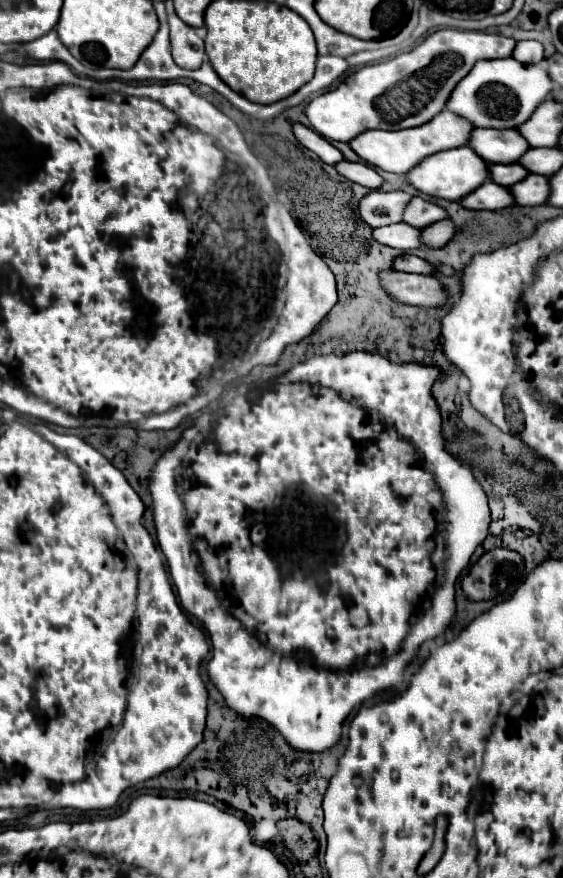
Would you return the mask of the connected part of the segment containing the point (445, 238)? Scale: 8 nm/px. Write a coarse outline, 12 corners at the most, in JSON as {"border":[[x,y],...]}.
{"border":[[452,220],[422,228],[426,248],[440,248],[454,238]]}

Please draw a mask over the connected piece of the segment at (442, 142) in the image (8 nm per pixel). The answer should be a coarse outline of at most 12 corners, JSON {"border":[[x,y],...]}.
{"border":[[450,110],[418,128],[368,130],[350,146],[370,166],[406,174],[466,146],[472,122]]}

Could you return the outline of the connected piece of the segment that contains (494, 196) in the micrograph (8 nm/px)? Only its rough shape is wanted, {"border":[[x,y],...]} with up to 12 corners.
{"border":[[492,180],[460,202],[472,210],[516,204],[510,188]]}

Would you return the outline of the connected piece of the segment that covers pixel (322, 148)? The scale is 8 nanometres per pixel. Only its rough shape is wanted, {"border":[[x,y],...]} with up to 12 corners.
{"border":[[294,124],[296,138],[324,162],[344,160],[336,146],[312,128]]}

